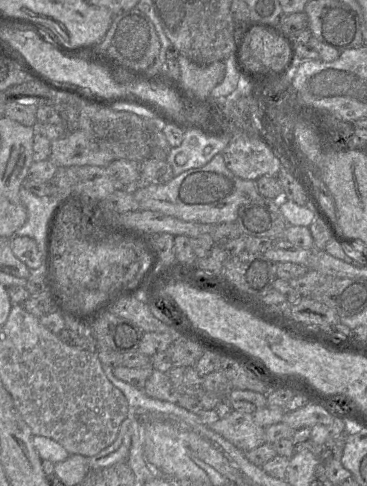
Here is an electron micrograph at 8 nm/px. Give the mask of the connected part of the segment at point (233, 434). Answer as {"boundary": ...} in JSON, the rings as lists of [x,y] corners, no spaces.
{"boundary":[[[233,410],[209,427],[245,453],[265,443],[265,428],[254,421],[253,413]]]}

